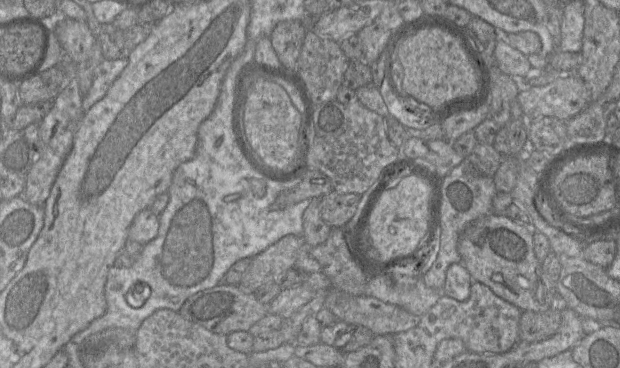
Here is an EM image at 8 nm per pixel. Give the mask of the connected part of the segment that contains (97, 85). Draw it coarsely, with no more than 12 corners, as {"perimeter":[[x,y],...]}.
{"perimeter":[[128,58],[104,59],[88,93],[84,112],[106,95],[128,65]]}

